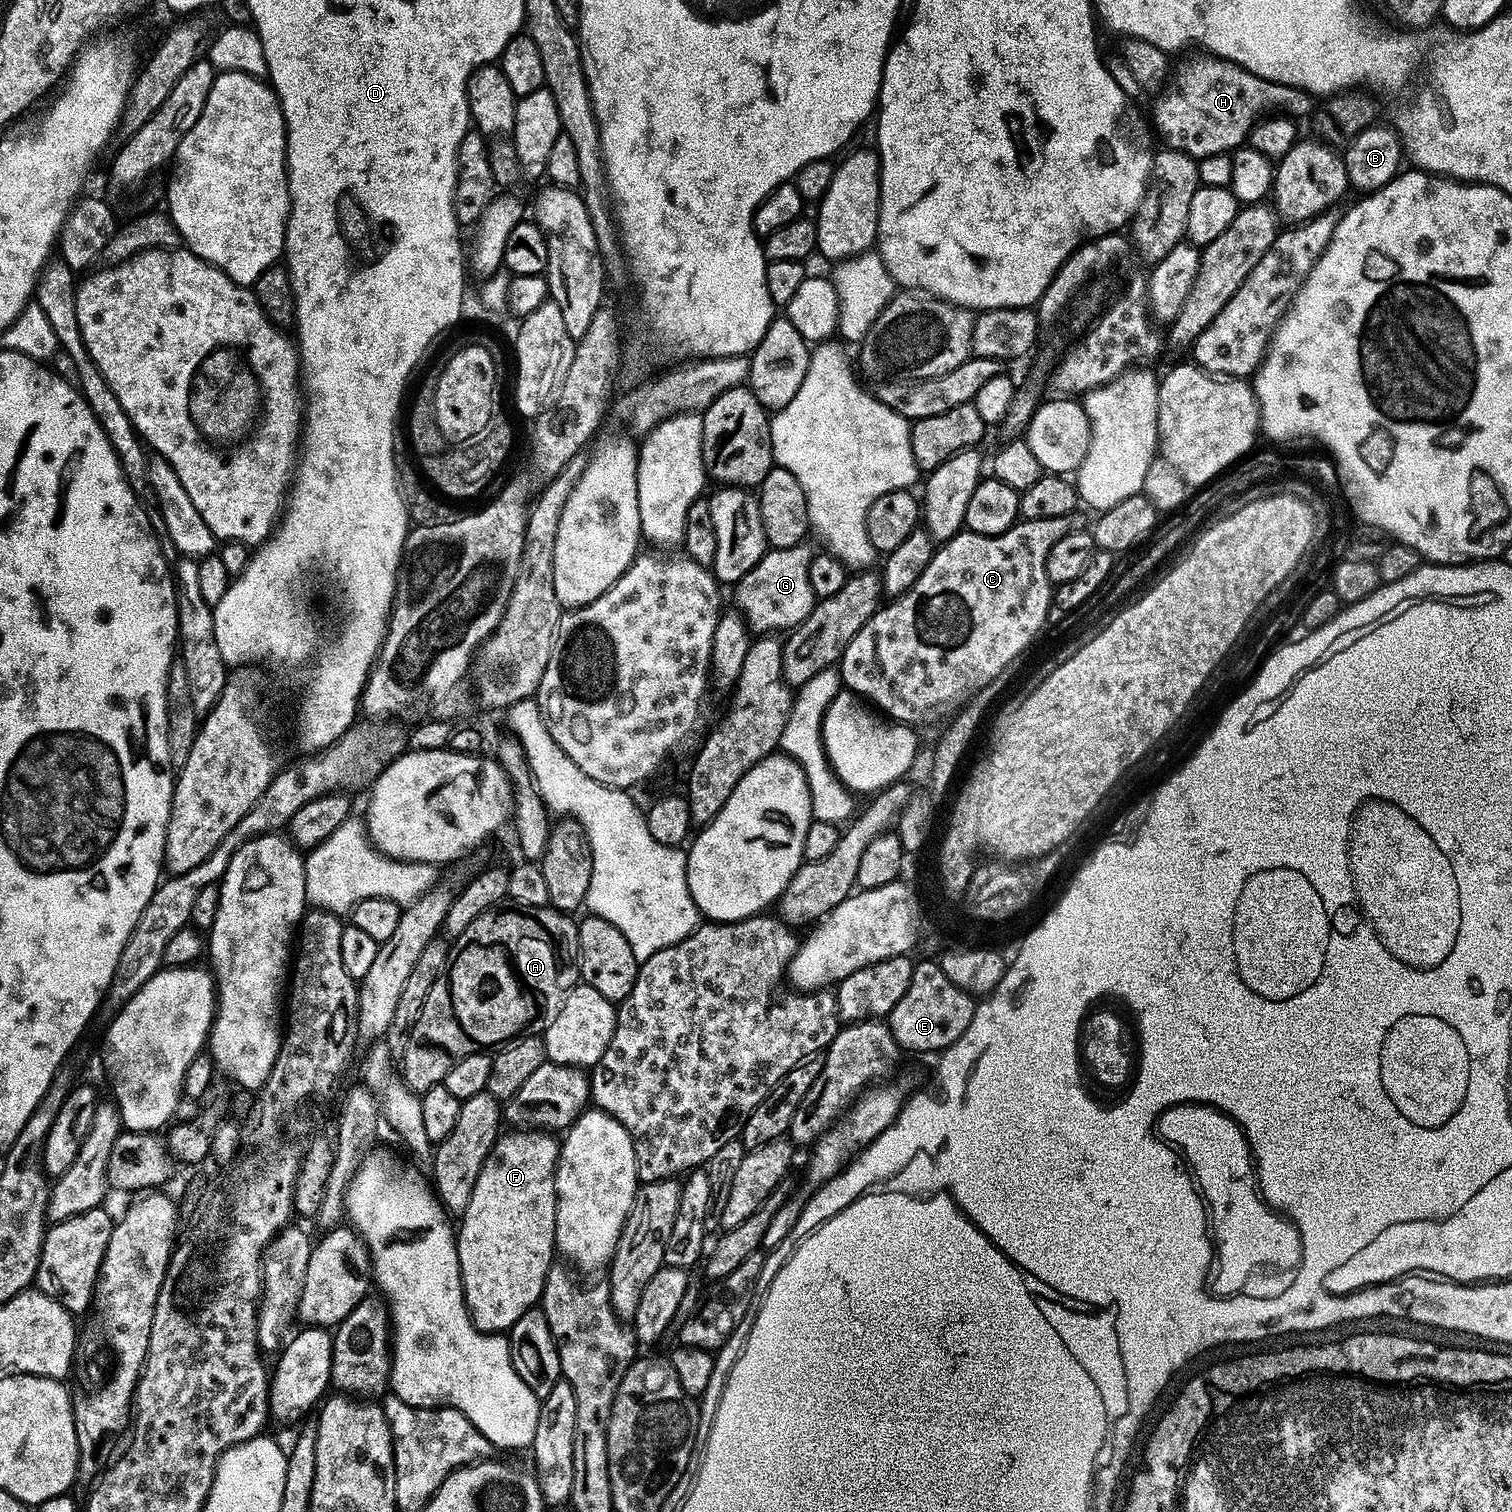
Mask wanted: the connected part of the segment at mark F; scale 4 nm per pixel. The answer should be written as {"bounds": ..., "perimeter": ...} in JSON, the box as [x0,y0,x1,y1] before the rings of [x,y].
{"bounds":[456,1130,561,1334],"perimeter":[[[512,1130],[512,1133],[501,1135],[493,1148],[482,1174],[478,1178],[478,1186],[474,1186],[474,1198],[470,1198],[470,1206],[466,1209],[462,1217],[462,1223],[458,1228],[458,1239],[456,1249],[460,1259],[460,1273],[464,1283],[464,1301],[468,1304],[468,1313],[472,1315],[473,1322],[479,1332],[489,1334],[508,1334],[512,1327],[532,1308],[537,1307],[543,1301],[544,1287],[548,1281],[548,1276],[552,1273],[554,1261],[557,1259],[556,1250],[556,1167],[560,1165],[561,1141],[555,1135],[543,1130]]]}

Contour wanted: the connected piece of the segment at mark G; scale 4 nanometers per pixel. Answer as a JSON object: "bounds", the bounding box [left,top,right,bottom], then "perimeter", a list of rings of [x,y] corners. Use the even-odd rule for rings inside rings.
{"bounds":[735,546,818,634],"perimeter":[[[808,546],[770,550],[762,562],[758,562],[758,566],[754,566],[754,570],[750,570],[750,574],[746,574],[746,578],[735,585],[739,615],[743,616],[745,624],[753,633],[788,634],[810,618],[818,603],[810,586],[813,555],[813,549],[808,549]]]}

